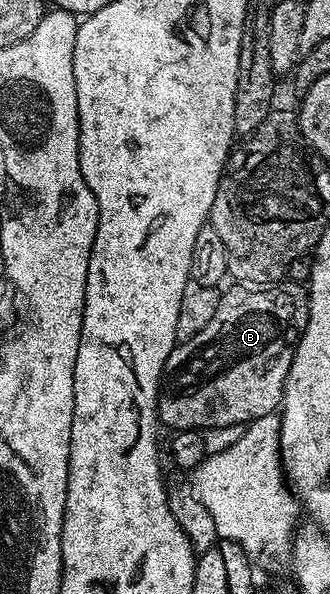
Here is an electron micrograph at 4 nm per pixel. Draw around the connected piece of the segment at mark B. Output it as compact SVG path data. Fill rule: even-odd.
M235 285L232 291L227 291L218 296L215 304L215 312L209 325L197 333L189 341L178 344L169 353L167 364L163 366L163 377L159 380L159 397L157 400L157 419L160 424L171 427L172 432L193 431L196 429L206 429L215 426L227 426L234 423L248 424L255 419L260 419L266 415L274 415L280 410L283 402L283 386L287 380L287 374L291 368L291 362L295 356L295 347L299 343L299 336L303 334L307 324L307 292L299 285L271 285L266 289L248 289L243 285Z

